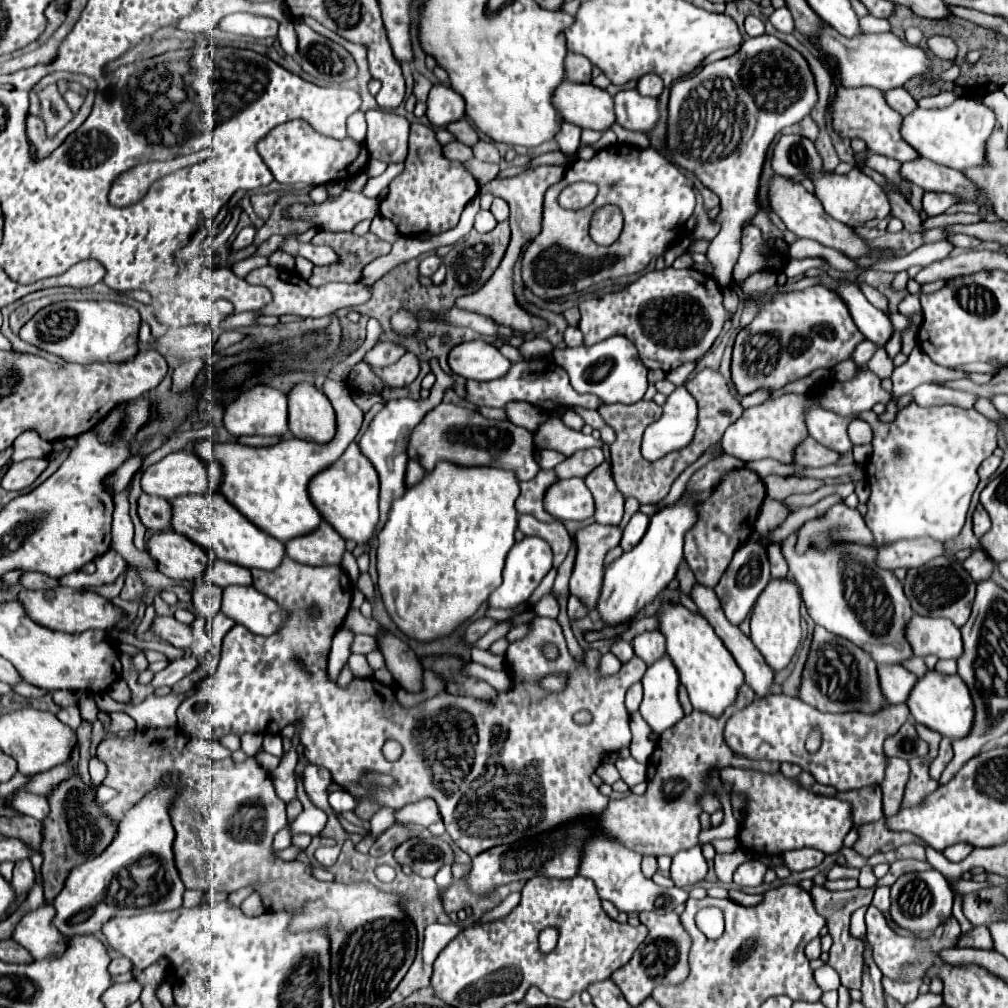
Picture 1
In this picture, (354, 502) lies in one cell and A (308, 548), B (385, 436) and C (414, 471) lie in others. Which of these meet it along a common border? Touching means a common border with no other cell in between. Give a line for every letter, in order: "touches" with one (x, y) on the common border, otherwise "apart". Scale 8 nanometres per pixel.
A: touches (335, 529)
B: touches (378, 481)
C: apart

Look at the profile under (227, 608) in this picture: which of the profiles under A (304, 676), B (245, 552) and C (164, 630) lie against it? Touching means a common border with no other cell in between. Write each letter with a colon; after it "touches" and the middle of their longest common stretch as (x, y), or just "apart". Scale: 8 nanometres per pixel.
A: touches (278, 605)
B: apart
C: apart

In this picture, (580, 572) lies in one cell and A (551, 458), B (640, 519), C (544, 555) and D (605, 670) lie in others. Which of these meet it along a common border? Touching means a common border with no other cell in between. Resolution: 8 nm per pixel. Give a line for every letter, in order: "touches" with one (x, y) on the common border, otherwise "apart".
A: apart
B: touches (620, 538)
C: apart
D: apart

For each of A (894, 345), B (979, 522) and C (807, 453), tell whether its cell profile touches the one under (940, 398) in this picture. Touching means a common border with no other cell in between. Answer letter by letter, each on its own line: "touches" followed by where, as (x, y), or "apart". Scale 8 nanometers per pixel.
A: apart
B: apart
C: apart

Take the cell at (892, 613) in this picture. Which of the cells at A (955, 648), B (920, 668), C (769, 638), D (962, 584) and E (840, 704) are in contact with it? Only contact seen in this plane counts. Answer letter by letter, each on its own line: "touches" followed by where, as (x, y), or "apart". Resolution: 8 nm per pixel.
A: touches (907, 637)
B: touches (907, 659)
C: touches (798, 589)
D: touches (907, 598)
E: touches (850, 641)

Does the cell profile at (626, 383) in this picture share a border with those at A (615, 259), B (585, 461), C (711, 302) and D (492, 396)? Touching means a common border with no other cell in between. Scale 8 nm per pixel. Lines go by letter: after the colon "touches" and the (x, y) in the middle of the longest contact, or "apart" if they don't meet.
A: apart
B: apart
C: touches (629, 340)
D: touches (571, 383)

